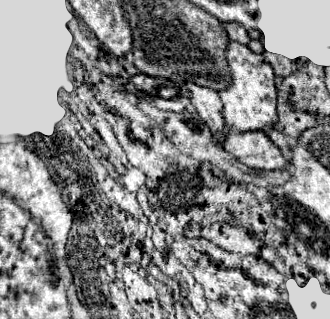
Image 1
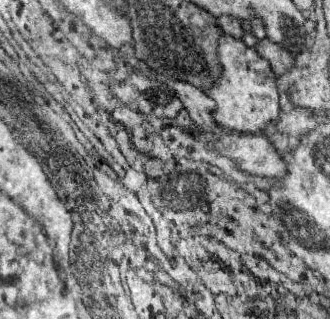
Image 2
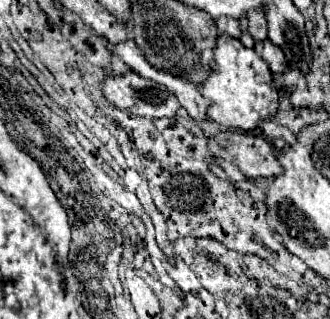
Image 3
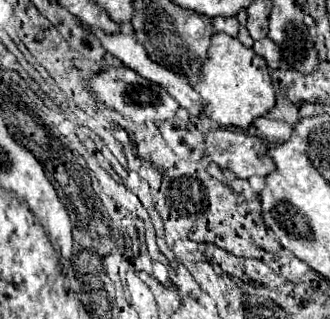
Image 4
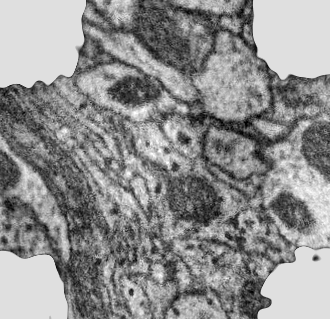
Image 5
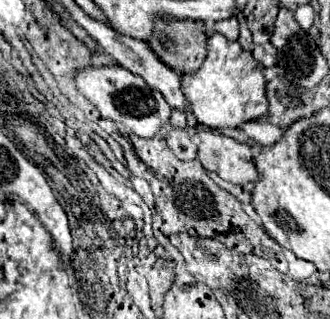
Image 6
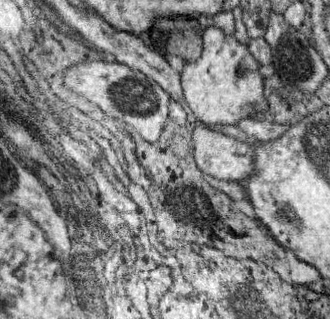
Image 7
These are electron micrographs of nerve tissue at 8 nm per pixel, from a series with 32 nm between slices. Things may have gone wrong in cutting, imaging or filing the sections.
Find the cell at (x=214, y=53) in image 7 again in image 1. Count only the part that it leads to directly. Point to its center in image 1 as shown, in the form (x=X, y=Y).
(x=250, y=104)

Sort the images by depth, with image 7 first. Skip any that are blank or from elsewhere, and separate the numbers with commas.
7, 6, 5, 4, 3, 2, 1

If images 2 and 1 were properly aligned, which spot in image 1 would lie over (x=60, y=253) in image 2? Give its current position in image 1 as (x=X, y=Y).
(x=56, y=249)

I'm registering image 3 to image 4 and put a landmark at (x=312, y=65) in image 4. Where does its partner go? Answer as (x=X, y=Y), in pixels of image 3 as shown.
(x=313, y=69)

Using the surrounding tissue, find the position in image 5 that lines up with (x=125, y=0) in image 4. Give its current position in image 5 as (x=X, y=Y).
(x=123, y=0)

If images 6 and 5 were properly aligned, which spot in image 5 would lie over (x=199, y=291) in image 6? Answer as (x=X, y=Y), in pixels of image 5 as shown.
(x=203, y=299)

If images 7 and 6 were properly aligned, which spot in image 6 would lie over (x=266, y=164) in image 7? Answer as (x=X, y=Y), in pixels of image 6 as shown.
(x=262, y=169)

